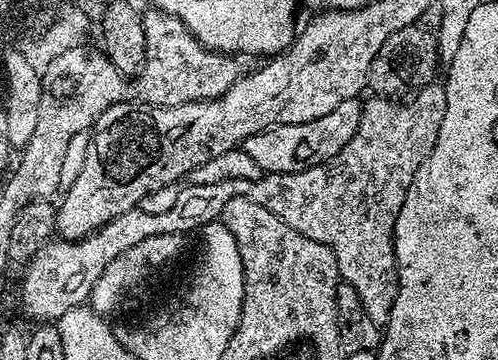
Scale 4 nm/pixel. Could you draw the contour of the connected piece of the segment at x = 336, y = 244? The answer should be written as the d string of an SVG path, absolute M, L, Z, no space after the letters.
M434 82L424 84L408 98L397 99L380 94L372 98L374 100L366 99L362 103L359 130L355 130L355 138L343 146L334 160L328 160L325 164L311 166L302 172L267 172L257 180L235 178L210 184L186 183L175 206L163 214L143 214L138 206L127 214L119 214L119 218L107 222L97 232L84 236L82 240L50 240L24 265L22 272L25 273L21 276L22 310L33 322L60 320L63 314L80 309L88 301L93 283L99 274L103 274L103 270L107 270L107 266L111 266L111 262L115 262L115 258L133 246L139 246L139 242L145 238L155 238L155 234L186 234L185 232L193 232L196 228L197 231L204 229L206 224L214 223L220 217L223 206L227 206L231 198L246 196L251 198L251 202L259 202L259 206L267 206L271 214L283 218L291 230L299 230L299 234L330 248L335 254L338 277L355 288L359 302L363 302L363 310L367 310L367 318L371 318L371 322L378 326L383 326L389 320L391 306L397 297L397 259L393 249L395 218L399 218L403 198L407 198L419 166L423 166L439 138L439 126L443 126L443 110L447 110L447 94L444 83Z

